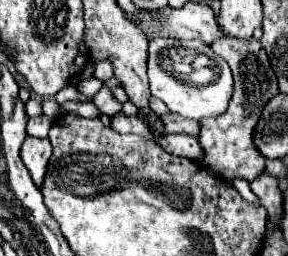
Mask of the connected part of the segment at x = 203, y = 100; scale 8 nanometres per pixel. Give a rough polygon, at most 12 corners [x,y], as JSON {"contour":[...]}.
{"contour":[[152,39],[148,79],[196,121],[232,97],[226,61],[200,39]]}

